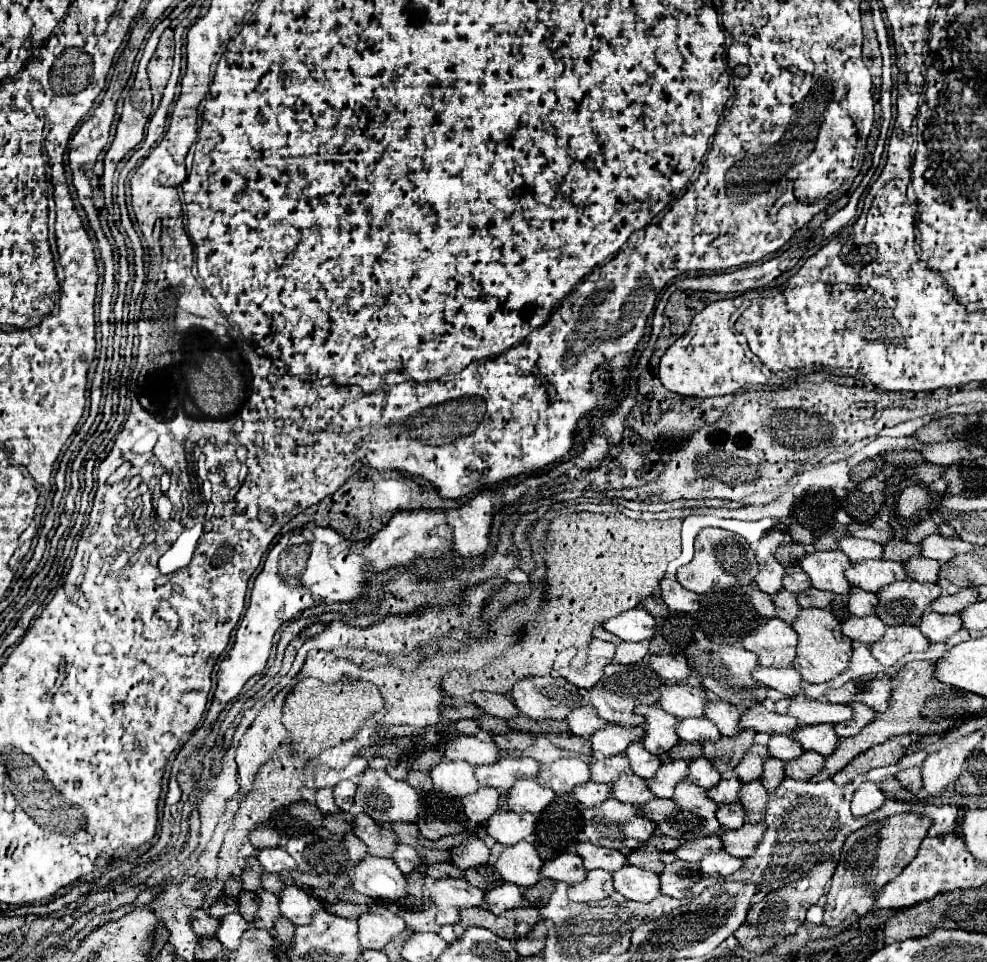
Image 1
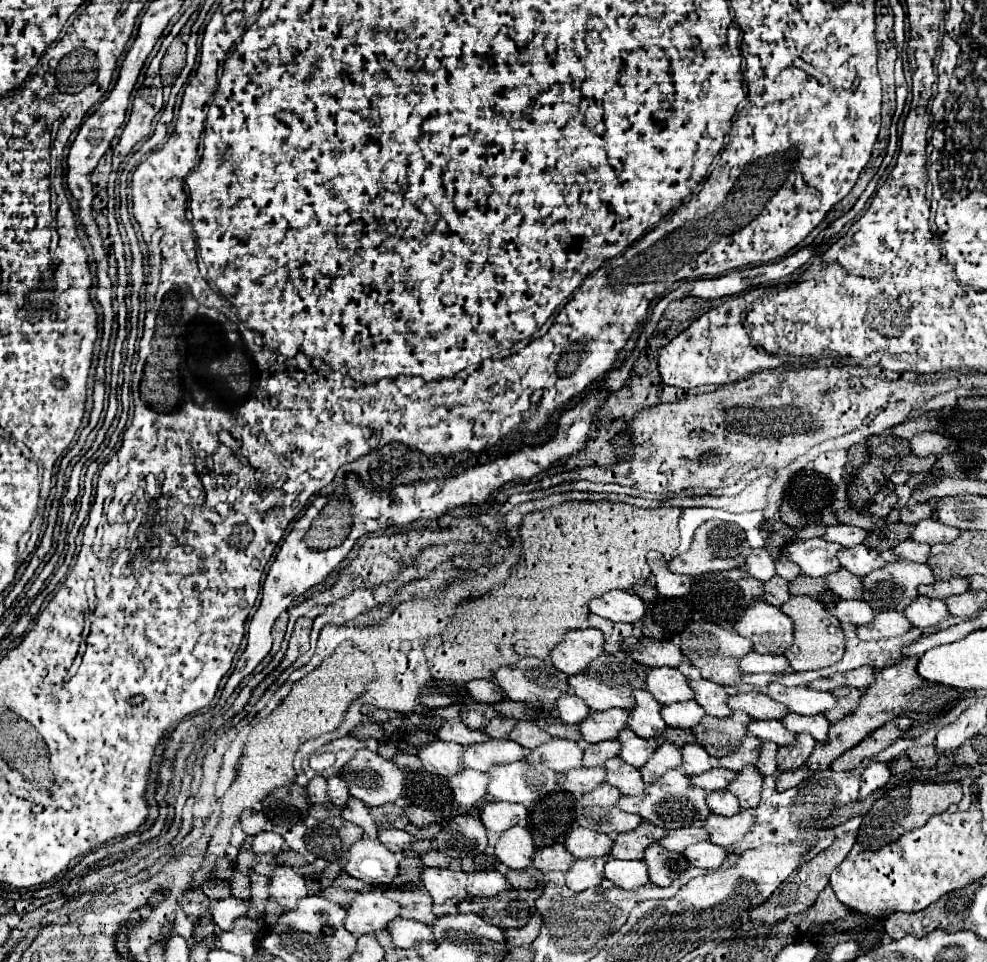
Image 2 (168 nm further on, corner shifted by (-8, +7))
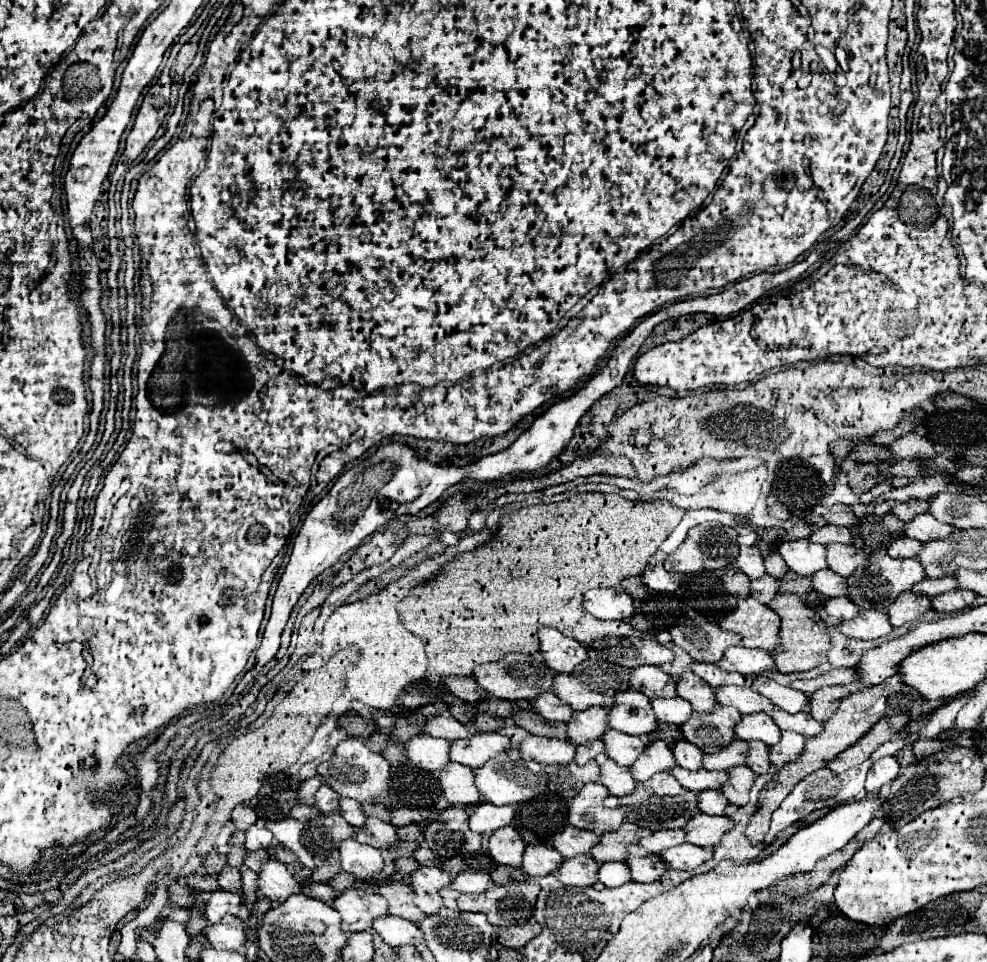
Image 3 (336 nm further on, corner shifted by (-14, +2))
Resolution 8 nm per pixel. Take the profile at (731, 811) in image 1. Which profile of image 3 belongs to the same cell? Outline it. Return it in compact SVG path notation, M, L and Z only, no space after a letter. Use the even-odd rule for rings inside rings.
M704 790L698 794L698 808L704 814L724 814L728 806L726 796L722 794L722 790Z

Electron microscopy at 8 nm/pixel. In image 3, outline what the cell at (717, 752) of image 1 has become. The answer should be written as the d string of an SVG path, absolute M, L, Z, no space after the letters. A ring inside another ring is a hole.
M718 706L714 712L694 712L686 726L680 726L684 738L696 744L704 754L714 754L726 748L734 738L734 726L742 720L742 714L728 706Z

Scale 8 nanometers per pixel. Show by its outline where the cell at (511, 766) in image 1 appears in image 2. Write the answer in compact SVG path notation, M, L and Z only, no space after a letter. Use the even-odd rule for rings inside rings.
M488 739L484 745L464 747L464 767L476 771L488 771L494 763L512 763L526 757L526 749L516 745L510 739Z

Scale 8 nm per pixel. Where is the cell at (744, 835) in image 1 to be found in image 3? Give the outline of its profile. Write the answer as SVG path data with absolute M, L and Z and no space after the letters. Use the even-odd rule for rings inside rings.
M694 814L694 818L686 824L686 842L712 848L718 844L724 834L728 834L734 828L734 822L728 816L708 816L708 814Z

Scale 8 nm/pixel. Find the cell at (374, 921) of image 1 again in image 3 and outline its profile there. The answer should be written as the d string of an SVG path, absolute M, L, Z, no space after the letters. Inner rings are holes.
M350 888L342 892L332 904L342 916L342 930L346 934L372 932L372 922L388 914L388 902L366 888Z

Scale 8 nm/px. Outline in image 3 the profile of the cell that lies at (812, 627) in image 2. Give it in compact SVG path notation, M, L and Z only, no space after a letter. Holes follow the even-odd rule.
M780 594L778 598L774 598L774 602L768 604L774 612L778 612L778 616L782 618L782 650L772 652L774 660L776 660L776 670L790 674L790 672L804 672L804 670L812 670L818 664L822 664L826 660L828 650L832 648L830 642L830 632L828 632L828 624L824 620L820 620L814 610L804 604L798 596L788 596L788 594Z

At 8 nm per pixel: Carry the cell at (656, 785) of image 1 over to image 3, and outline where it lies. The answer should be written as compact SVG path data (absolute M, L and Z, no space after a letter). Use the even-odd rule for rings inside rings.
M656 740L642 752L642 758L638 758L638 762L634 762L630 770L634 772L634 778L638 782L646 782L652 774L670 772L674 766L676 766L676 758L668 748L668 744Z

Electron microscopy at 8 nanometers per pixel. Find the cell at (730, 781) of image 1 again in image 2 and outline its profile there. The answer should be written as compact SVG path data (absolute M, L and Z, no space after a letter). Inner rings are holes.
M714 767L708 773L700 773L700 775L692 775L692 785L702 787L704 791L718 791L718 789L726 789L726 785L736 777L734 771L730 769L720 769Z

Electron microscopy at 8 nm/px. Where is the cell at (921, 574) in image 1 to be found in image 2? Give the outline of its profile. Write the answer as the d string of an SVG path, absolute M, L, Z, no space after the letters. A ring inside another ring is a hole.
M912 539L902 541L892 549L892 555L896 559L908 559L908 561L914 561L914 563L926 563L928 553L930 553L930 545L918 543L918 541L912 541Z

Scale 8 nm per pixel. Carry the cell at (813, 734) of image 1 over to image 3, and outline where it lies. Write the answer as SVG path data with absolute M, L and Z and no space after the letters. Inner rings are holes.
M774 708L772 712L772 718L774 722L780 726L780 730L792 730L792 732L798 732L806 738L812 738L812 736L818 736L822 734L822 724L816 722L810 712L802 712L802 714L788 714L784 710L778 710Z

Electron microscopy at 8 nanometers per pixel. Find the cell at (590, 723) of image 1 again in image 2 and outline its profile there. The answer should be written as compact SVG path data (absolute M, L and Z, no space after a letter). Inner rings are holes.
M566 695L566 697L560 697L560 701L556 701L554 705L554 715L562 721L562 723L582 723L586 717L588 717L590 709L588 705L576 697L576 695Z

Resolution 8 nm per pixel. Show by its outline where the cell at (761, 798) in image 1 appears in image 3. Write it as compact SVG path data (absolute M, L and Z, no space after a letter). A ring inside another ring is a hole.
M736 766L734 770L728 772L730 780L726 786L722 786L722 792L730 800L730 804L736 806L746 806L748 804L748 794L754 784L754 772L748 766Z

